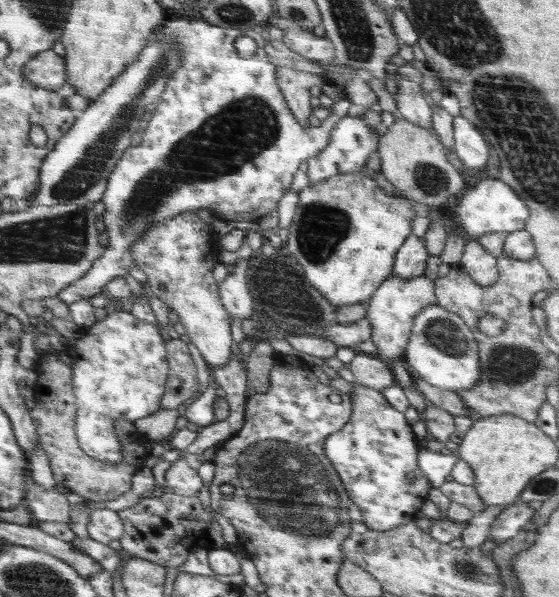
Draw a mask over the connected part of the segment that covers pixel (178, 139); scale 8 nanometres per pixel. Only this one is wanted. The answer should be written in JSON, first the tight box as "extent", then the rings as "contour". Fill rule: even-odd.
{"extent":[56,18,352,305],"contour":[[[177,18],[168,20],[157,32],[156,40],[168,38],[180,46],[183,65],[167,82],[163,96],[155,102],[144,121],[141,142],[137,147],[128,148],[109,177],[104,197],[99,201],[100,207],[105,209],[102,213],[103,222],[109,233],[106,251],[101,253],[88,274],[59,292],[56,297],[61,301],[71,305],[73,302],[90,300],[103,293],[109,281],[129,274],[129,268],[136,265],[132,257],[133,246],[156,222],[171,221],[181,213],[195,213],[199,208],[205,208],[223,220],[256,222],[261,216],[276,210],[281,197],[290,189],[299,164],[313,158],[327,146],[336,122],[348,114],[352,102],[348,98],[339,99],[320,126],[302,127],[296,115],[287,108],[283,92],[279,92],[275,66],[267,60],[265,54],[267,40],[264,36],[247,32],[253,32],[253,29],[224,28],[203,19]],[[237,36],[252,36],[256,39],[257,50],[249,58],[241,57],[235,49],[233,43]]]}

